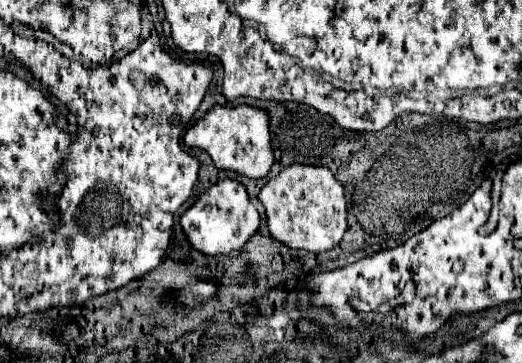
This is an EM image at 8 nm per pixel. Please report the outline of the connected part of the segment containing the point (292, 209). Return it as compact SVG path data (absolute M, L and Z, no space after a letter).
M289 165L277 177L269 179L257 197L265 207L269 233L291 249L329 251L347 231L347 201L343 185L323 165Z

